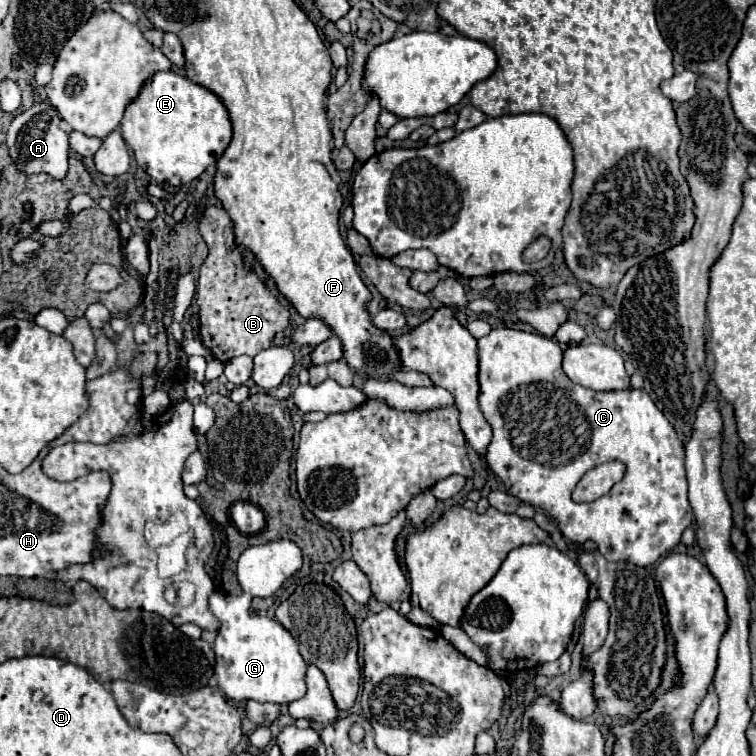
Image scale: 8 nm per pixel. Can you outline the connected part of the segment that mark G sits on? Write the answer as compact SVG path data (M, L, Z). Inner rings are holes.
M214 593L210 599L210 611L220 621L218 637L214 641L216 653L216 681L222 693L232 701L260 701L290 705L306 693L306 663L298 653L294 637L276 621L250 613L252 597L248 593L232 597L226 593Z

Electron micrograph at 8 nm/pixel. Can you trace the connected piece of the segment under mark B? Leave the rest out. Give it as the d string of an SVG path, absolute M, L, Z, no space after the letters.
M208 207L204 211L200 219L200 235L208 245L208 257L200 267L196 289L196 301L200 307L200 339L220 361L244 353L254 357L272 345L274 335L288 325L290 313L266 289L256 273L244 267L242 255L236 249L232 221L222 207Z

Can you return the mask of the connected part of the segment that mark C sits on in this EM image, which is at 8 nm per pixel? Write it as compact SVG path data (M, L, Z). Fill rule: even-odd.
M492 329L488 335L478 339L478 403L480 409L486 417L486 421L492 427L492 441L484 453L484 459L488 463L488 467L492 469L492 473L496 473L504 485L506 491L514 497L518 497L524 503L530 503L534 507L540 507L544 513L548 513L548 517L558 521L560 531L564 533L566 539L570 539L572 543L584 543L584 541L594 541L598 545L598 551L608 559L608 561L630 561L634 565L646 567L656 563L658 559L662 559L666 553L670 553L678 543L680 543L680 535L686 527L692 525L694 521L694 513L690 509L688 503L688 481L686 481L686 471L684 471L684 447L678 441L678 435L674 433L674 427L666 421L666 417L658 411L658 407L654 405L654 401L648 397L646 391L642 389L622 389L622 391L594 391L582 385L572 383L566 373L562 371L562 349L558 347L556 339L538 335L538 333L528 333L528 331L518 331L518 329ZM608 461L620 461L626 465L626 473L622 477L622 481L618 481L604 497L592 501L592 503L574 503L572 501L572 491L578 485L578 481L584 477L586 471L594 469L596 465L608 463Z

